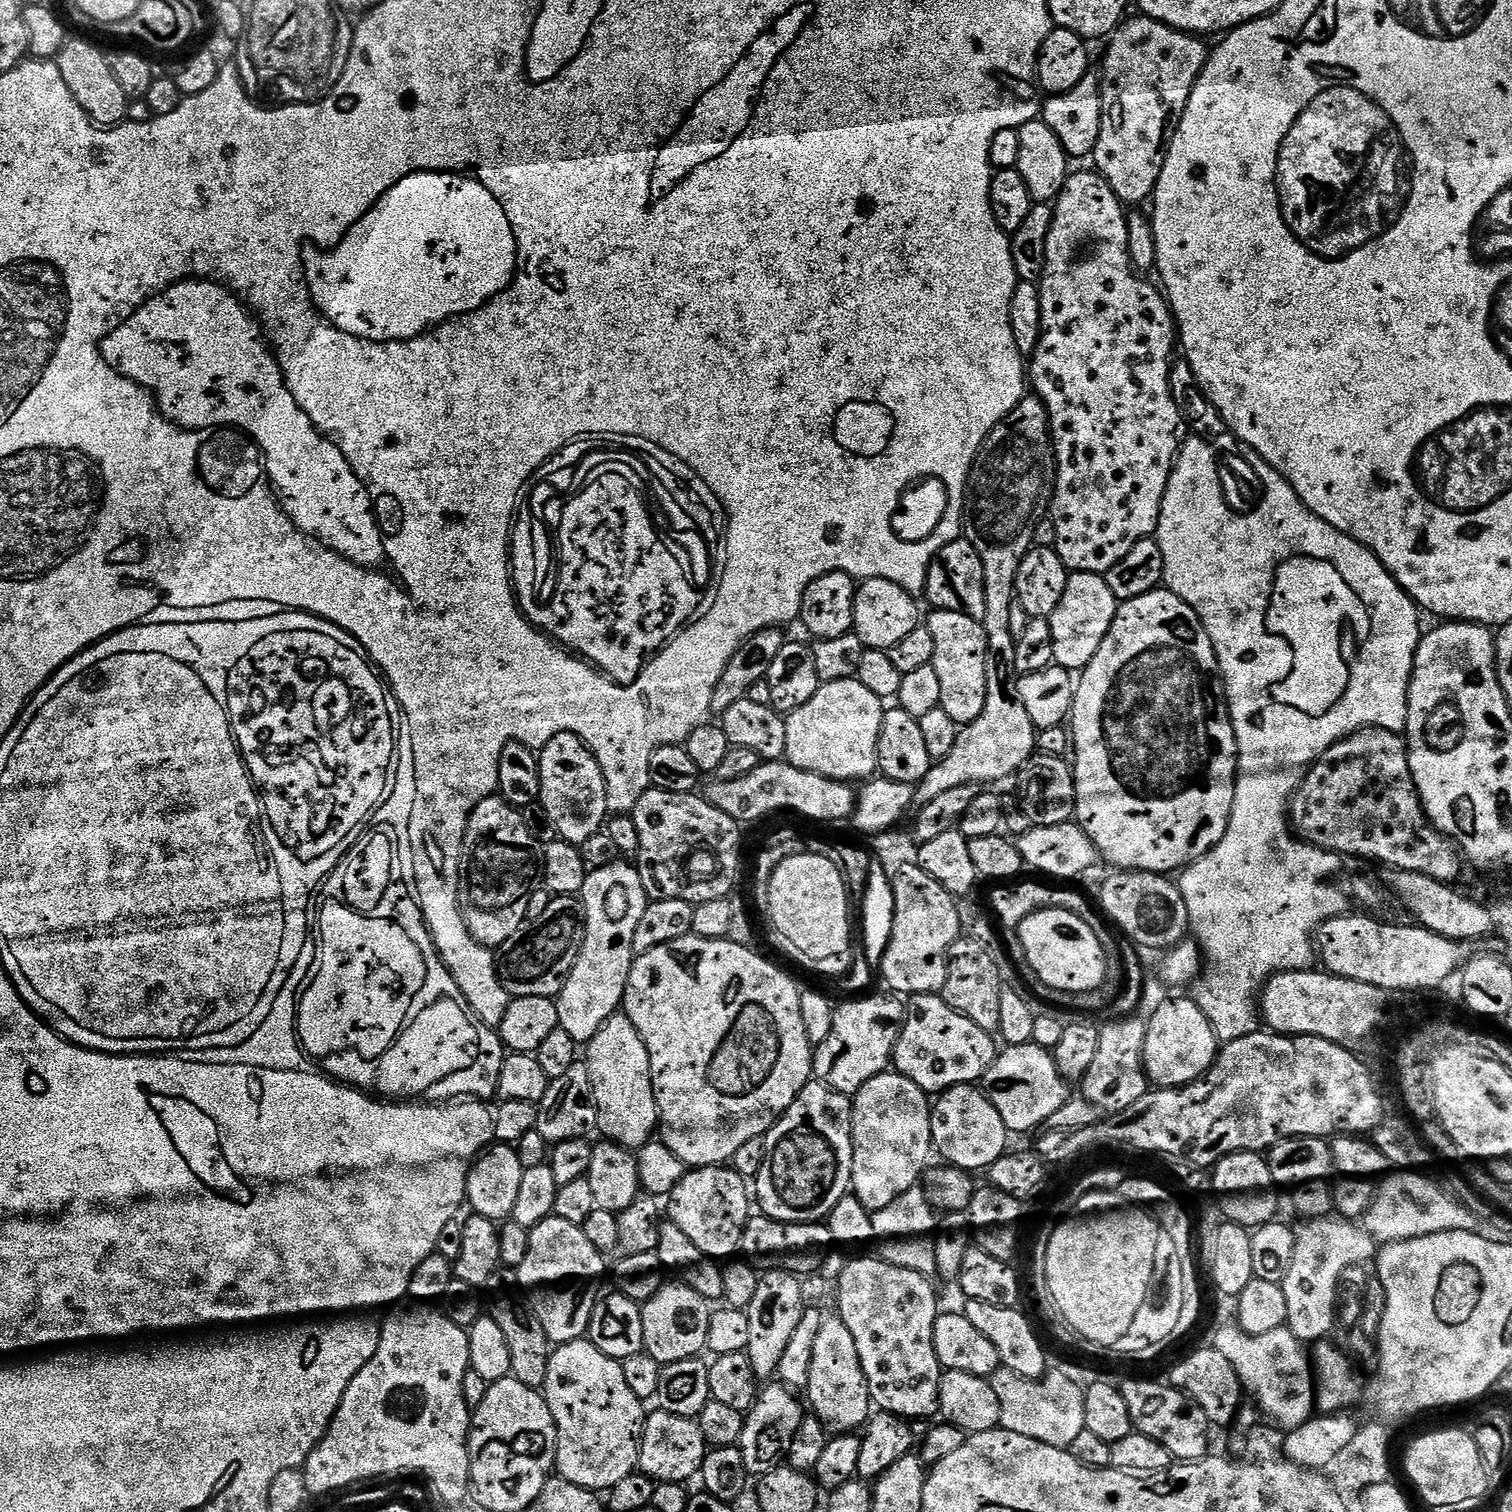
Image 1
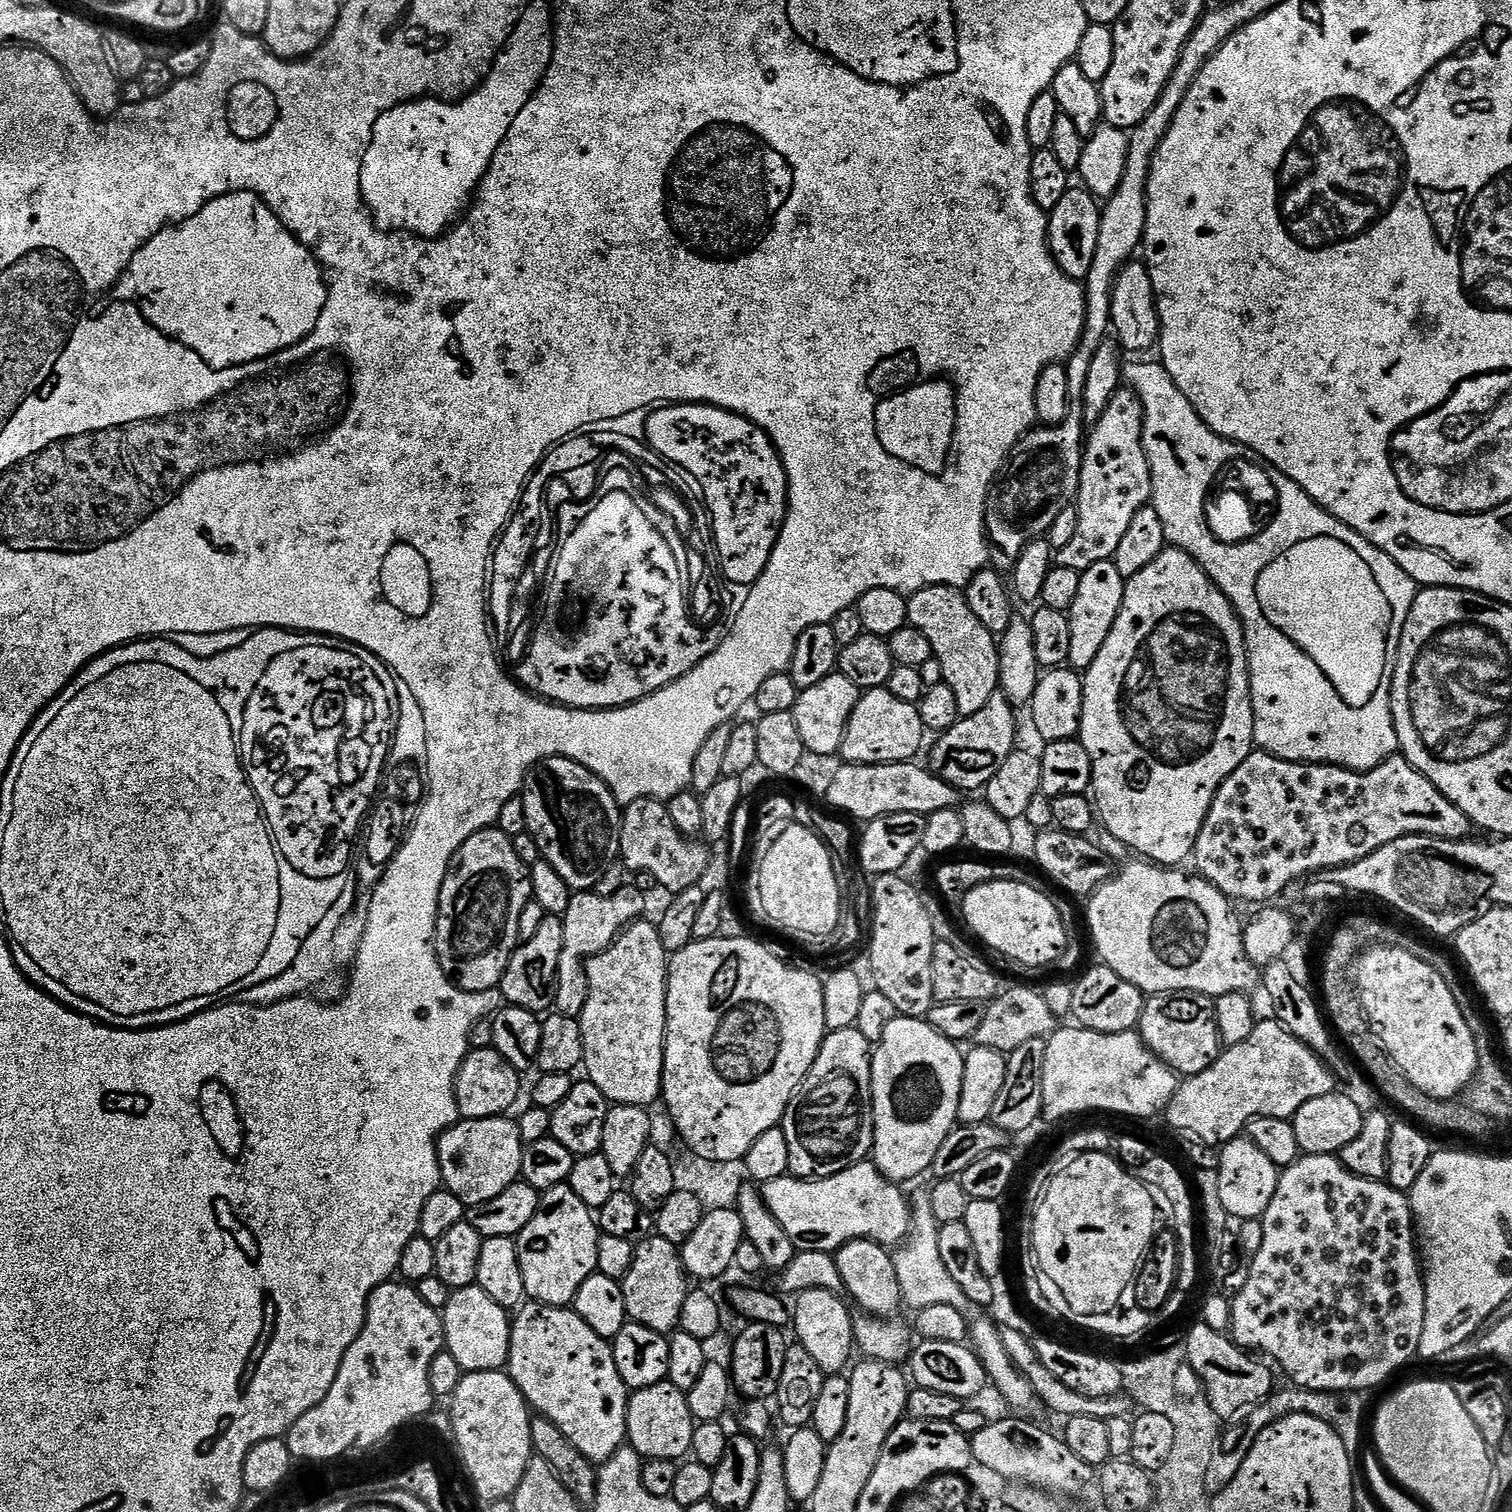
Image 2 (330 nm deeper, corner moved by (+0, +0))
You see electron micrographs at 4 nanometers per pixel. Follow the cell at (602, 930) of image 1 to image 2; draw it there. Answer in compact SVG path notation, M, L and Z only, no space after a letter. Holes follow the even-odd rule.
M628 886L621 892L612 892L609 896L599 896L596 890L580 890L573 895L570 906L564 915L564 949L558 962L556 975L555 1011L562 1016L579 1017L586 1006L588 997L588 974L586 961L599 952L605 952L621 931L641 915L644 908L645 893L637 892Z

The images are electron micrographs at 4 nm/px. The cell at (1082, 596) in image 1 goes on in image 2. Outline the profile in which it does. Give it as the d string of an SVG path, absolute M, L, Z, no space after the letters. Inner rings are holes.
M1103 560L1080 573L1078 594L1072 607L1068 609L1070 622L1070 658L1068 664L1076 670L1087 670L1098 658L1098 650L1102 650L1102 642L1106 642L1106 634L1114 626L1114 618L1118 618L1118 610L1122 606L1126 577L1118 574L1118 566L1112 560Z

